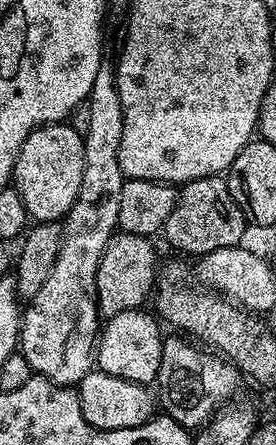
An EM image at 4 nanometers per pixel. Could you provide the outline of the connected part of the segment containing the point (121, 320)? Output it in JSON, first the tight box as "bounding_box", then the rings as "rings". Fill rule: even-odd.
{"bounding_box":[94,308,165,386],"rings":[[[131,308],[103,321],[94,349],[94,364],[99,371],[114,374],[114,378],[126,378],[126,382],[145,386],[155,385],[158,366],[162,366],[162,346],[165,337],[160,336],[161,321],[149,312]]]}

